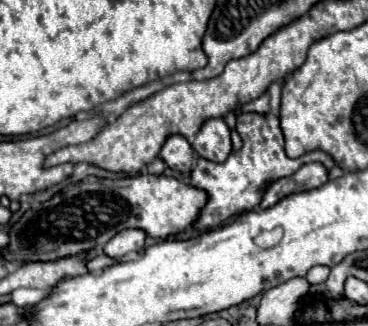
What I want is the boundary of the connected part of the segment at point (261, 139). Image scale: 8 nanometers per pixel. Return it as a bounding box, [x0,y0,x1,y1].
[188,113,334,229]

